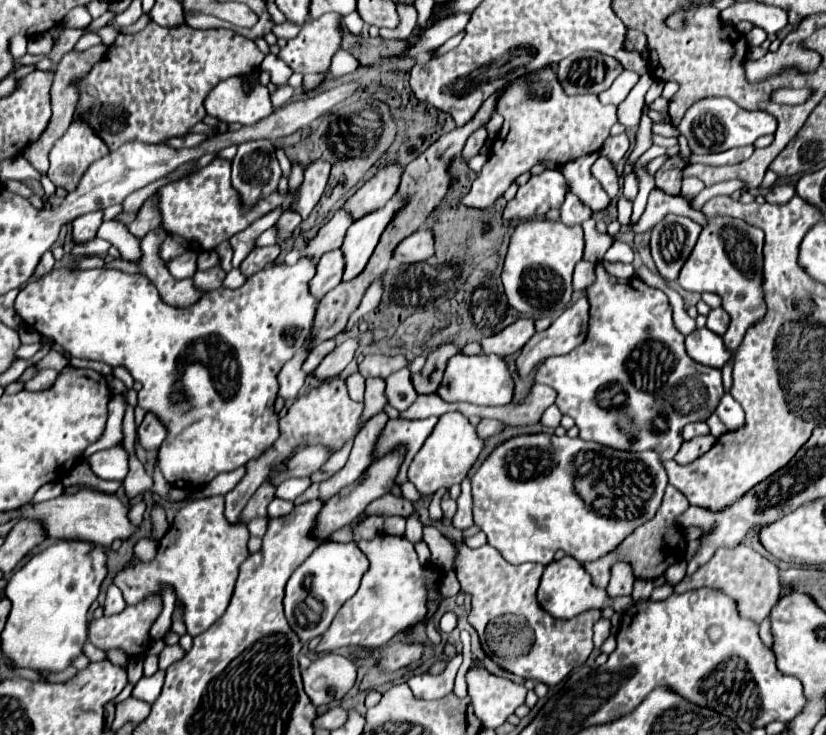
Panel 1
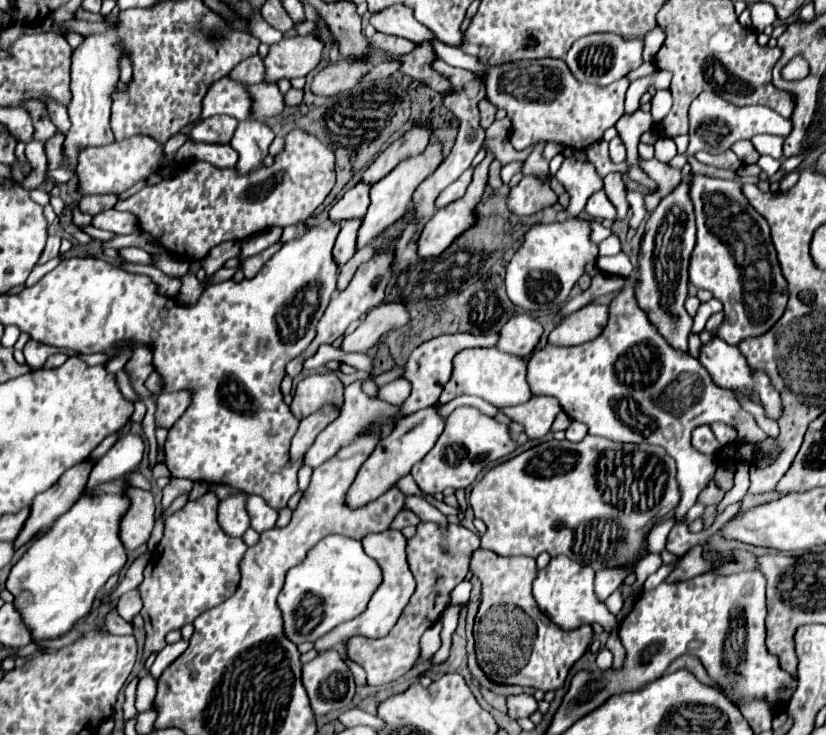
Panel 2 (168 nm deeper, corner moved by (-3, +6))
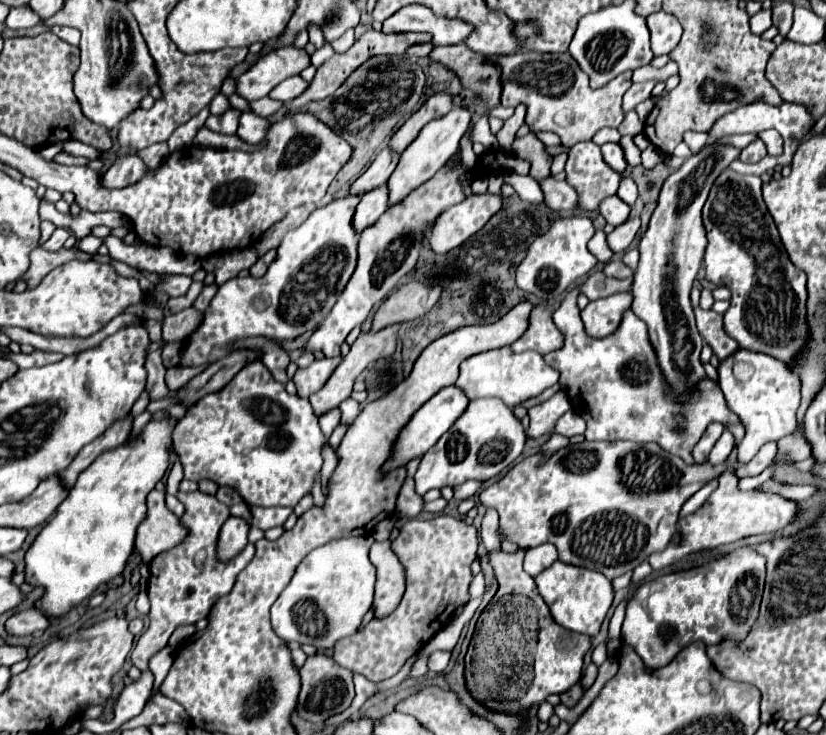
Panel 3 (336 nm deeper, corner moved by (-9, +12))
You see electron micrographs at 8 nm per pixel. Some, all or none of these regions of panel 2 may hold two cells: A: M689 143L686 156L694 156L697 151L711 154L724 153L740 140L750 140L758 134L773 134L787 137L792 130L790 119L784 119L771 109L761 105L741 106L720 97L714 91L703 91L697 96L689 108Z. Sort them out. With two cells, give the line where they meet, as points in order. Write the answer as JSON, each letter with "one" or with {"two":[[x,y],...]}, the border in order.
{"A":"one"}

